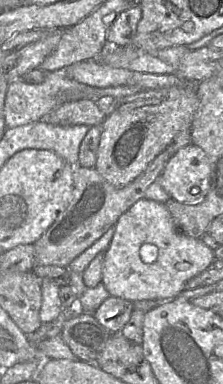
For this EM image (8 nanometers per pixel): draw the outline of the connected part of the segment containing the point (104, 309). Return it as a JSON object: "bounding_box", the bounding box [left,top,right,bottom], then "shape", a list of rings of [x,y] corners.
{"bounding_box":[92,296,134,334],"shape":[[[110,296],[96,308],[92,315],[111,334],[121,333],[134,311],[133,306],[133,302]]]}

